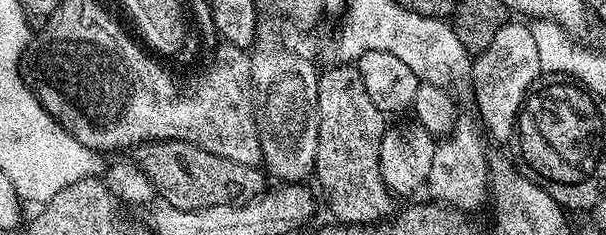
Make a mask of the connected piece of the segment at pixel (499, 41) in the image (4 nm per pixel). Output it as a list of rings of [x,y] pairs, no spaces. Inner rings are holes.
[[[514,20],[507,21],[506,25],[501,26],[496,32],[492,44],[488,44],[488,48],[472,62],[474,102],[478,105],[478,114],[482,117],[480,126],[487,139],[490,137],[494,142],[506,142],[509,138],[511,141],[515,137],[518,109],[539,81],[538,74],[542,73],[540,56],[536,56],[536,40],[532,40],[530,26],[521,26]]]

